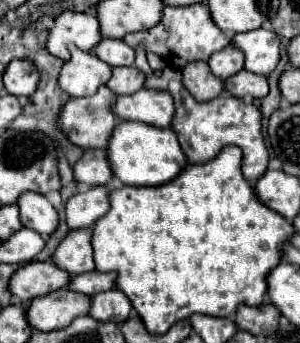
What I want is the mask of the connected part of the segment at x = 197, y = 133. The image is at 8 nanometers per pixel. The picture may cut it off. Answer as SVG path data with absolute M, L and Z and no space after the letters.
M139 46L135 53L135 66L145 72L144 87L155 90L165 90L173 96L175 102L175 116L171 120L171 130L177 134L179 144L183 148L183 154L187 156L187 162L201 164L211 160L223 146L235 144L243 150L243 176L249 184L255 184L259 176L265 174L269 154L263 144L261 136L261 112L255 104L245 104L241 98L223 94L209 102L197 102L181 84L181 72L179 70L163 70L161 76L155 76L153 70L147 64L146 52L143 46Z

